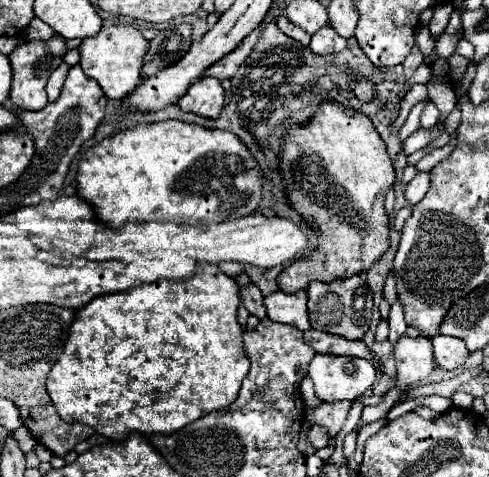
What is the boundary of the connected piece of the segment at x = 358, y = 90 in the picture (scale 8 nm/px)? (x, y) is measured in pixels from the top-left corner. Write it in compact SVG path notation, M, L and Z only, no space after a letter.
M364 77L354 79L354 81L350 81L350 87L360 101L372 101L374 99L374 83L368 79L364 79Z

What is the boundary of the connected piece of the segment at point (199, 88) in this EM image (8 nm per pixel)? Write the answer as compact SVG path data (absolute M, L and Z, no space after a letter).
M202 77L188 87L186 95L178 101L184 111L192 111L204 117L216 119L224 105L222 81L216 77Z

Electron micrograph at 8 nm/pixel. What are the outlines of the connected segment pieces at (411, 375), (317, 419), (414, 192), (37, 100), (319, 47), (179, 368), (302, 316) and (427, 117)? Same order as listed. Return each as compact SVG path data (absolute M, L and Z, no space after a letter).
M402 335L400 341L394 345L394 359L396 359L396 387L392 387L378 405L364 407L362 411L364 423L382 419L380 413L388 413L398 401L398 397L408 391L406 387L426 381L436 369L436 361L432 355L432 343L426 337L410 339Z
M348 400L328 403L322 401L316 407L308 407L306 405L304 419L310 425L322 425L322 427L326 427L328 435L334 439L340 433L340 429L344 427L351 407L352 402Z
M418 171L416 177L406 185L406 199L416 205L430 187L430 171Z
M54 35L48 41L28 41L28 43L18 45L10 53L10 63L12 63L12 71L14 71L12 91L10 91L12 105L18 109L28 109L28 111L46 107L48 105L48 97L44 91L46 81L54 73L54 69L64 61L64 55L66 55L66 39L60 35Z
M324 25L320 31L316 31L316 35L312 35L312 41L310 41L310 49L318 55L338 53L344 47L346 47L346 39L340 37L330 25Z
M202 265L200 269L196 269L194 277L186 279L186 281L146 283L144 287L135 287L130 291L124 291L124 293L109 293L92 299L92 303L88 303L84 309L80 309L76 313L76 319L74 319L72 329L70 329L70 337L64 345L64 353L60 355L60 359L54 363L54 367L48 373L46 389L50 393L50 399L52 399L58 415L66 421L78 421L84 425L92 425L100 435L114 439L114 441L122 441L130 433L144 433L144 435L164 433L164 435L168 435L168 433L174 433L174 431L186 427L188 423L194 423L202 415L230 407L236 401L240 385L242 385L242 381L248 373L248 367L250 367L250 359L248 359L244 345L242 345L244 329L238 323L238 307L240 307L238 281L234 277L228 277L216 265Z
M276 291L264 297L264 305L268 309L268 319L276 321L276 323L288 323L298 327L300 331L308 331L310 329L310 321L308 321L308 311L306 311L306 291L298 291L298 293L284 293L284 291Z
M430 101L420 117L420 127L432 127L432 125L436 125L436 121L438 121L438 107Z

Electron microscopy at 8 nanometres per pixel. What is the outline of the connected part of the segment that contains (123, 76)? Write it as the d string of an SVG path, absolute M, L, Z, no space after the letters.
M132 25L102 27L98 35L82 39L80 51L82 51L80 65L84 73L100 83L108 99L114 99L114 101L124 99L132 91L132 87L136 87L142 81L140 71L144 67L144 55L148 51L148 41Z

